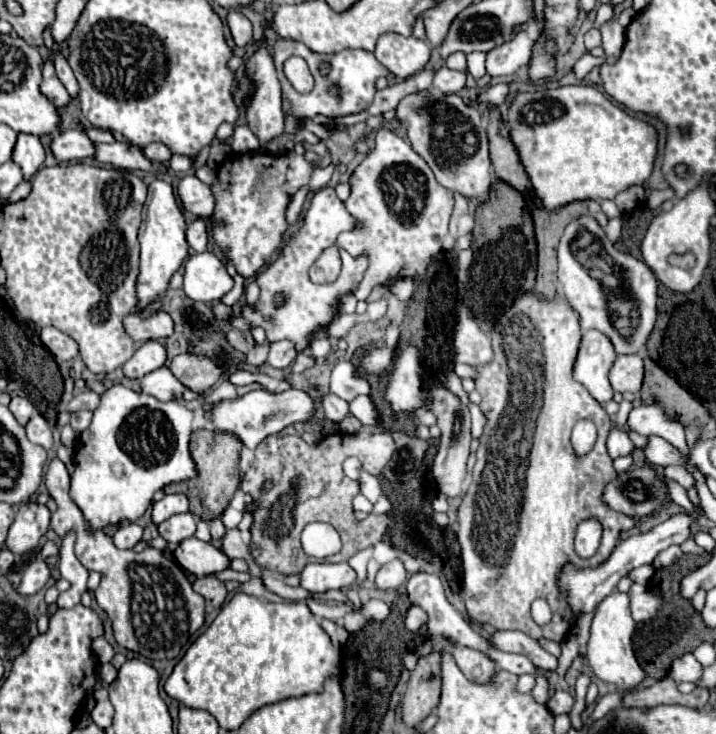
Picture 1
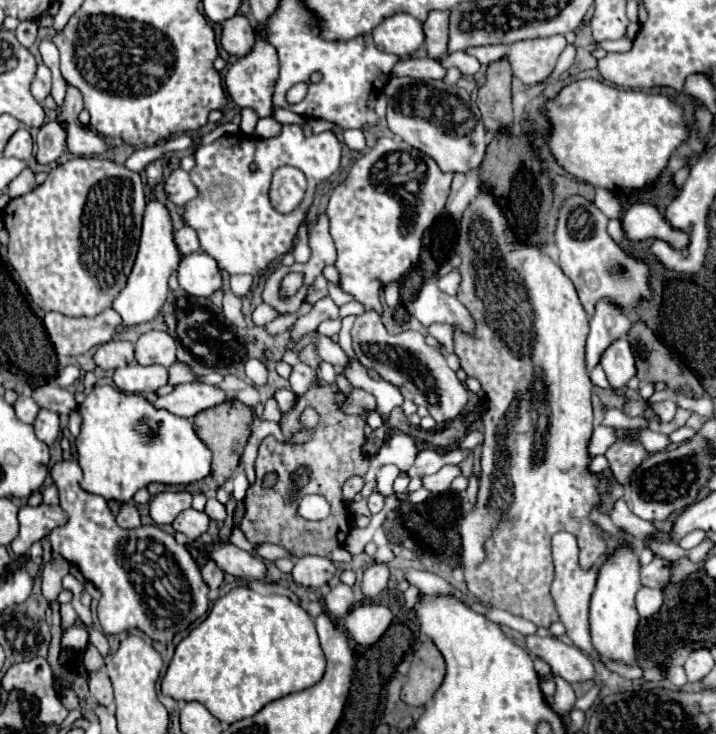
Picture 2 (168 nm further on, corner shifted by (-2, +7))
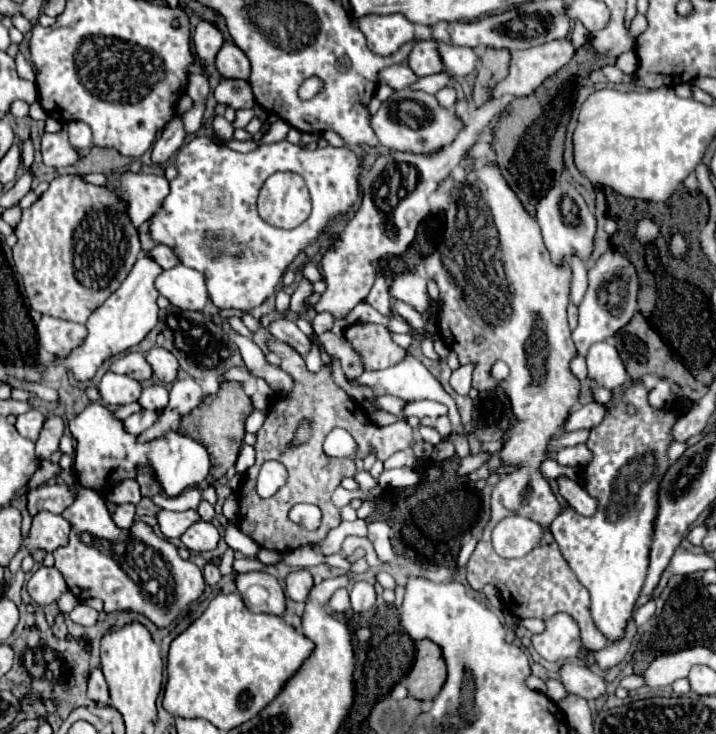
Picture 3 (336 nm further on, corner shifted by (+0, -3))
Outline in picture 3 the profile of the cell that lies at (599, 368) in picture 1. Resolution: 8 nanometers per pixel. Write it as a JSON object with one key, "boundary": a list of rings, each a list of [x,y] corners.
{"boundary":[[[606,250],[596,260],[596,266],[588,270],[588,290],[582,304],[578,306],[578,326],[572,330],[574,346],[582,356],[586,356],[590,344],[614,336],[620,328],[624,328],[632,320],[634,312],[638,310],[636,294],[638,294],[638,276],[632,262],[616,250]]]}

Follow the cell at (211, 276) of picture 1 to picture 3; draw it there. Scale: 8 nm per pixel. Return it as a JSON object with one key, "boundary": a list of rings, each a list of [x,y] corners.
{"boundary":[[[182,264],[164,270],[156,278],[156,288],[172,306],[182,310],[202,310],[208,302],[206,280],[198,270],[186,268]]]}

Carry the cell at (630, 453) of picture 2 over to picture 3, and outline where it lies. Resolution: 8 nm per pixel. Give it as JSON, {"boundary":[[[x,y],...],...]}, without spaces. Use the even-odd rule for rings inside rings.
{"boundary":[[[636,382],[620,392],[620,400],[612,406],[606,406],[604,420],[590,428],[590,436],[586,440],[586,446],[592,452],[592,460],[584,466],[584,490],[598,500],[598,508],[592,516],[582,516],[574,508],[564,508],[554,522],[550,524],[550,532],[554,540],[558,542],[558,548],[562,556],[566,558],[568,566],[578,576],[580,584],[588,588],[592,598],[592,620],[598,626],[598,630],[608,640],[618,640],[632,616],[636,598],[642,590],[642,584],[646,580],[648,570],[648,552],[652,544],[654,534],[654,522],[658,514],[658,484],[662,476],[666,474],[666,468],[670,466],[670,460],[666,456],[672,438],[672,426],[678,420],[678,412],[674,410],[662,410],[648,404],[648,388],[642,382]],[[634,404],[636,412],[628,414],[626,406]]]}

